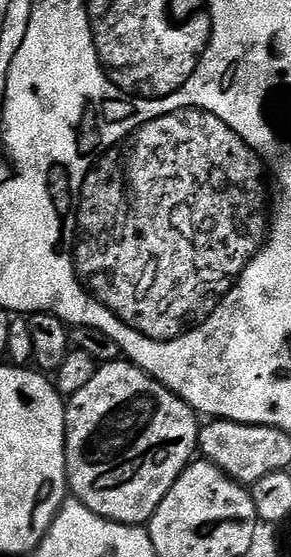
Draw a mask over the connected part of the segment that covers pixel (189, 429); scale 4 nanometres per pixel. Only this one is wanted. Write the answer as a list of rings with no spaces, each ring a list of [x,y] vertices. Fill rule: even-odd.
[[[121,358],[102,363],[87,384],[68,397],[65,404],[63,476],[65,472],[65,480],[73,491],[70,492],[72,499],[78,500],[96,516],[114,520],[116,524],[144,525],[179,474],[194,459],[198,431],[199,420],[193,409],[146,376],[140,368]]]

